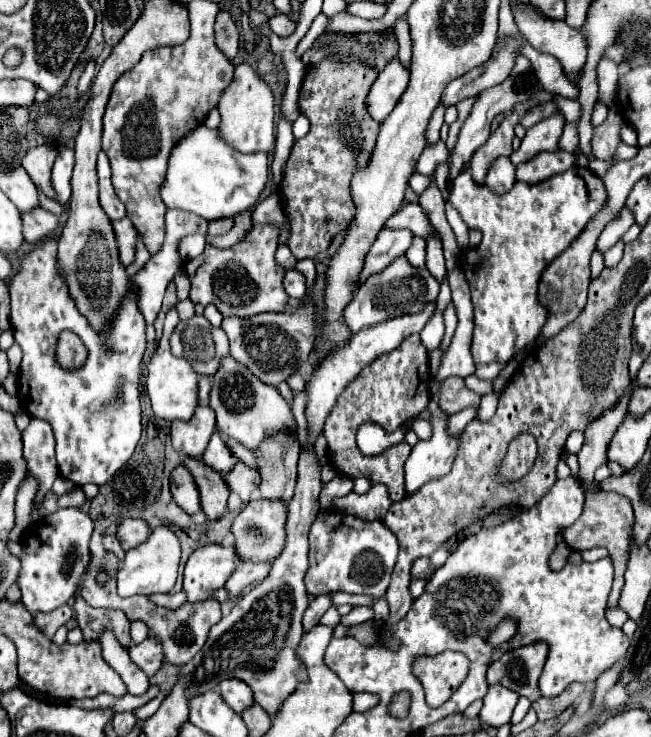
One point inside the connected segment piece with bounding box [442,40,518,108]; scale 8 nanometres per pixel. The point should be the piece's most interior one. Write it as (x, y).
(495, 71)

